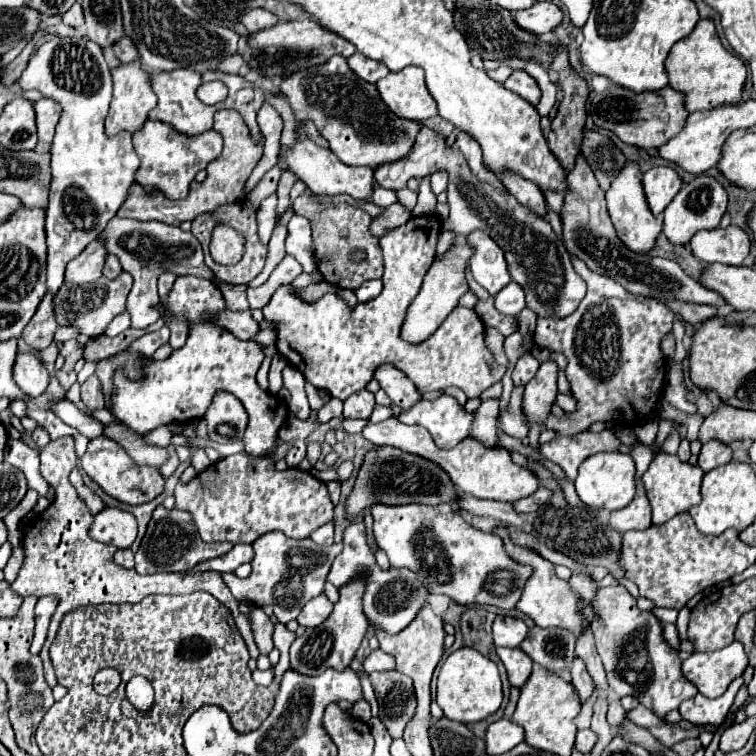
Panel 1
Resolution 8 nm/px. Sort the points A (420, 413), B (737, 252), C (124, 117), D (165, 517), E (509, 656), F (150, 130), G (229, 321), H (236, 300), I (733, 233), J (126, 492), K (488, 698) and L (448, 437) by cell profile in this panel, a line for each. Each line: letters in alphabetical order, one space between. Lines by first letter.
A L
B I
C
D
E
F
G
H
J
K

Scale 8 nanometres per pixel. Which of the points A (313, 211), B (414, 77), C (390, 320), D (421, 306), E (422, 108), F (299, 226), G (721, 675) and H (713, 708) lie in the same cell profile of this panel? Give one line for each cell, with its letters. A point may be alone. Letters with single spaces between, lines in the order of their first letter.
A
B E
C
D
F
G
H

